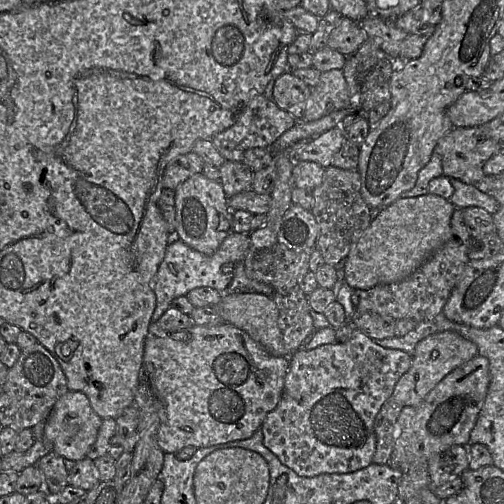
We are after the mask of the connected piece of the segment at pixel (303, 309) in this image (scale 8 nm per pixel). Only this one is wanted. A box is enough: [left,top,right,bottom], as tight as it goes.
[271,285,315,355]

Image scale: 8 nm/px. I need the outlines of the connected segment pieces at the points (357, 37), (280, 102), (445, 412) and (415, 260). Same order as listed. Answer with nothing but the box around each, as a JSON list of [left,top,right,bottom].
[[328,17,368,57],[273,70,311,120],[388,355,490,502],[344,192,455,290]]

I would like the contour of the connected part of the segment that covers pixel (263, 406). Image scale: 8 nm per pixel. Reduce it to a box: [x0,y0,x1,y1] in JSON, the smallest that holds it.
[142,323,290,454]

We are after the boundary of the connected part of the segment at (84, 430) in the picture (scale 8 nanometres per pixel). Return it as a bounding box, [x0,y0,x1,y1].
[43,390,102,462]

